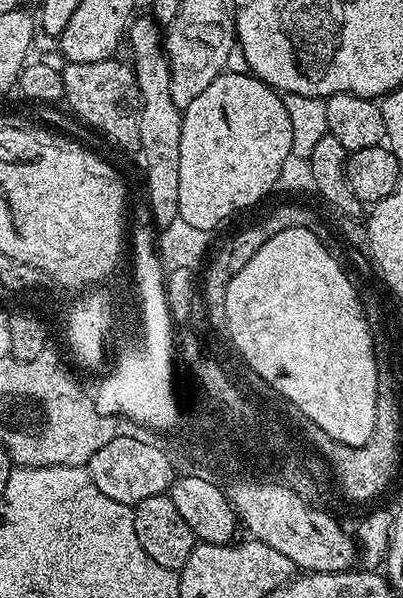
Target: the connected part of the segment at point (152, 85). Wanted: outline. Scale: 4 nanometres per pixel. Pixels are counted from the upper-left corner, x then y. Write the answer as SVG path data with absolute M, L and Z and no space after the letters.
M134 17L127 31L127 46L133 49L131 65L141 93L139 124L140 157L145 157L145 194L149 211L158 227L165 227L179 212L179 140L183 136L182 107L171 100L169 59L163 53L163 30L152 17Z

